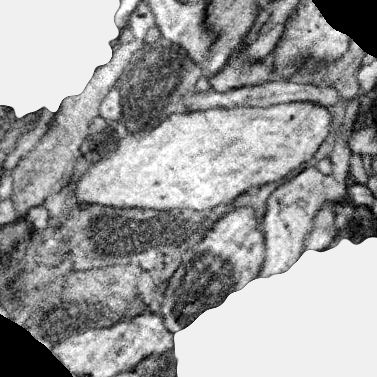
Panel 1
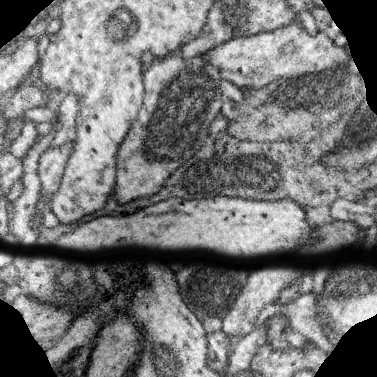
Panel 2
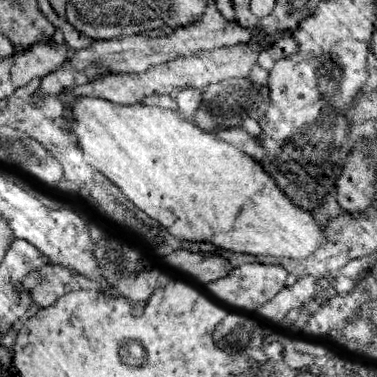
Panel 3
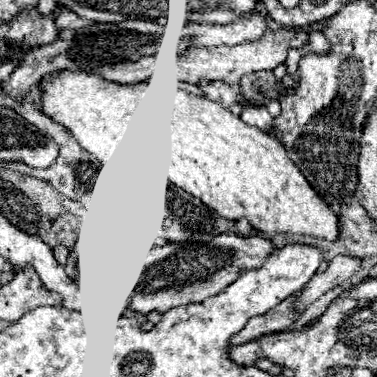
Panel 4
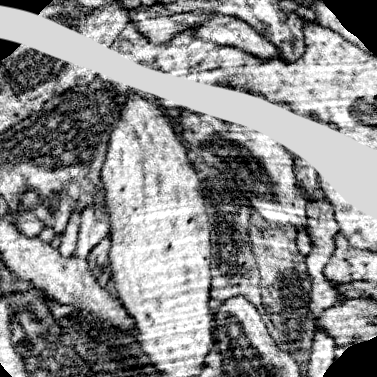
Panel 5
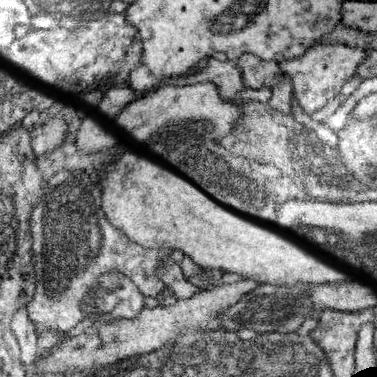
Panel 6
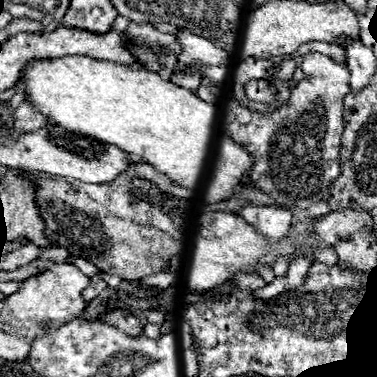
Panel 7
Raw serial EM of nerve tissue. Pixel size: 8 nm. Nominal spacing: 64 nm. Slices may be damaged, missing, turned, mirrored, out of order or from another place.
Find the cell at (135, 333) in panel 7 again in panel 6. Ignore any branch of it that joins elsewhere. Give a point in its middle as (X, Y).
(256, 72)

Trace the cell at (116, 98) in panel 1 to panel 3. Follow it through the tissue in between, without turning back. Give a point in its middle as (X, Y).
(189, 101)

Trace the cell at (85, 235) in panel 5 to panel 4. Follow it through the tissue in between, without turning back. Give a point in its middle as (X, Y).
(259, 116)

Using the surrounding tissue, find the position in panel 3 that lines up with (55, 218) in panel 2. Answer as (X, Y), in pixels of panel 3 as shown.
(285, 283)

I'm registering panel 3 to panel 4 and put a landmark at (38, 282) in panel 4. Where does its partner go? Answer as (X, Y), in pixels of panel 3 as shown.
(70, 264)

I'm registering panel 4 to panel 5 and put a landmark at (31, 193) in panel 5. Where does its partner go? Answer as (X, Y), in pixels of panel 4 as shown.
(311, 86)

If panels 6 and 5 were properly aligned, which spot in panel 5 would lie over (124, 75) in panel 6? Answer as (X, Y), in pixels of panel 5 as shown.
(270, 59)

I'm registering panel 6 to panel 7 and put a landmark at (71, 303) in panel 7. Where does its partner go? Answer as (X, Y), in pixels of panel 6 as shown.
(301, 70)

